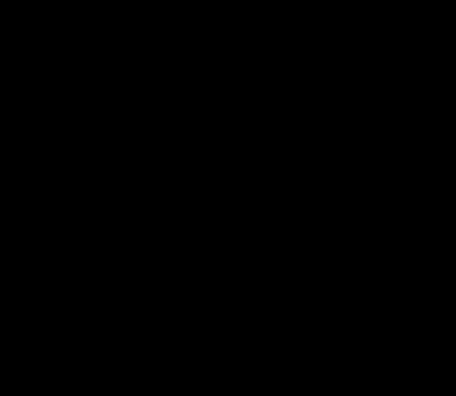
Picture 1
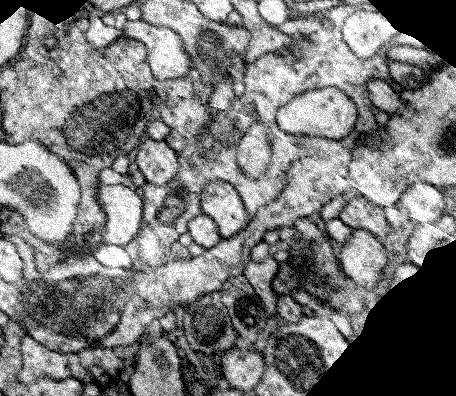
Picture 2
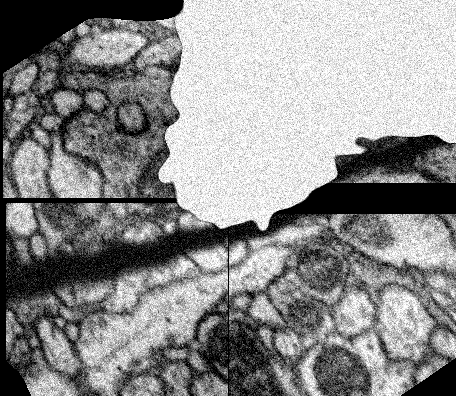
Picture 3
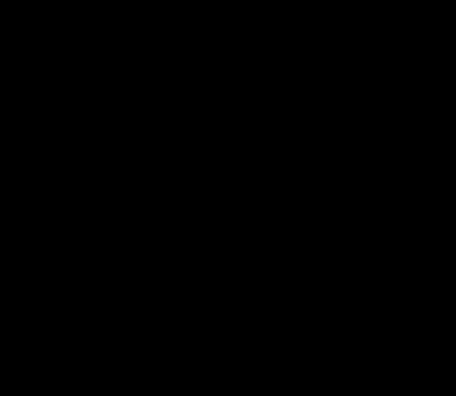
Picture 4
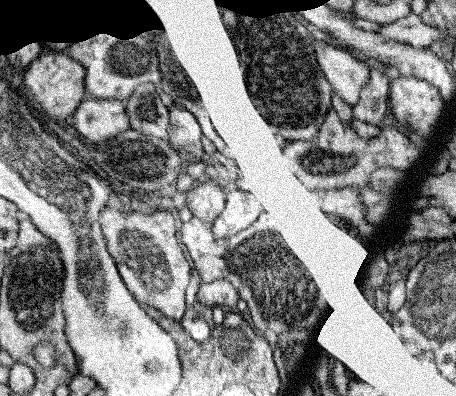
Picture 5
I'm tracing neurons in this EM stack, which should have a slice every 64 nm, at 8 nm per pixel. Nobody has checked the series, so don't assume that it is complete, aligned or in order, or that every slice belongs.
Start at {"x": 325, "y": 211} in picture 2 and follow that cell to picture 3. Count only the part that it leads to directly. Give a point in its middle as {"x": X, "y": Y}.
{"x": 178, "y": 354}

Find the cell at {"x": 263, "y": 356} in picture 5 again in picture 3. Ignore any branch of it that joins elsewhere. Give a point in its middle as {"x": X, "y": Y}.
{"x": 147, "y": 175}

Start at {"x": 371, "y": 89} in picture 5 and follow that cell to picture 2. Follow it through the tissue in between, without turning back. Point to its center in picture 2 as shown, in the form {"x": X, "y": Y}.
{"x": 359, "y": 212}

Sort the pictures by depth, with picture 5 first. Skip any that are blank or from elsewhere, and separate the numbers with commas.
5, 3, 2

